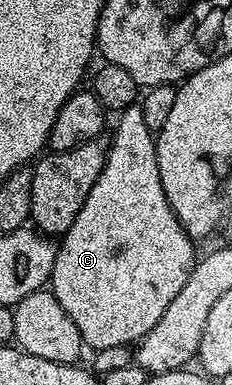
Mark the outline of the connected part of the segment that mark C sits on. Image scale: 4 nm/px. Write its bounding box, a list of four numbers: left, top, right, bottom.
[48,104,196,350]

